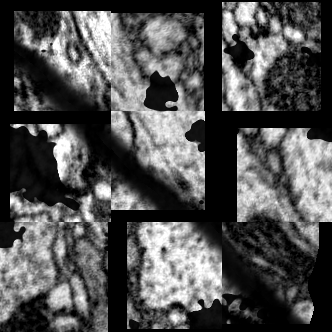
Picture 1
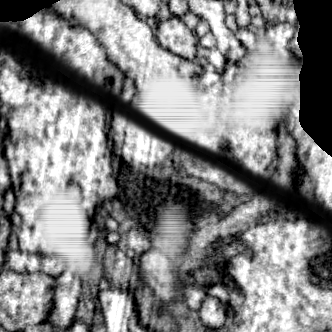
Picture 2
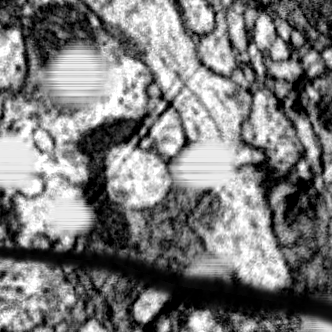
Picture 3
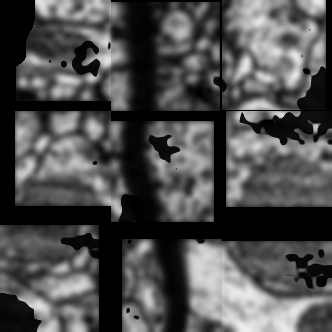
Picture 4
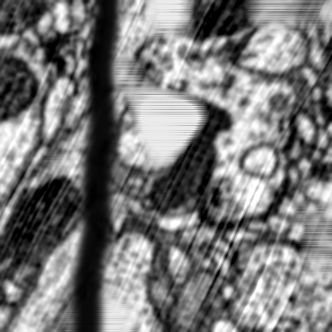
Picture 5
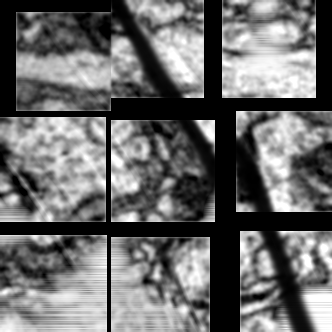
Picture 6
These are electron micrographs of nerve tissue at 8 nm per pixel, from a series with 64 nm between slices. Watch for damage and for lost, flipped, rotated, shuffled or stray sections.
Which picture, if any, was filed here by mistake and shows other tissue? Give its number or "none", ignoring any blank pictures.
4

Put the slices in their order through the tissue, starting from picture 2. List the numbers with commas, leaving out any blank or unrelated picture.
2, 3, 6, 5, 1

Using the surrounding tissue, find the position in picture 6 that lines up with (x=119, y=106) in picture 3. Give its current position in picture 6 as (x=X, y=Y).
(x=267, y=143)

